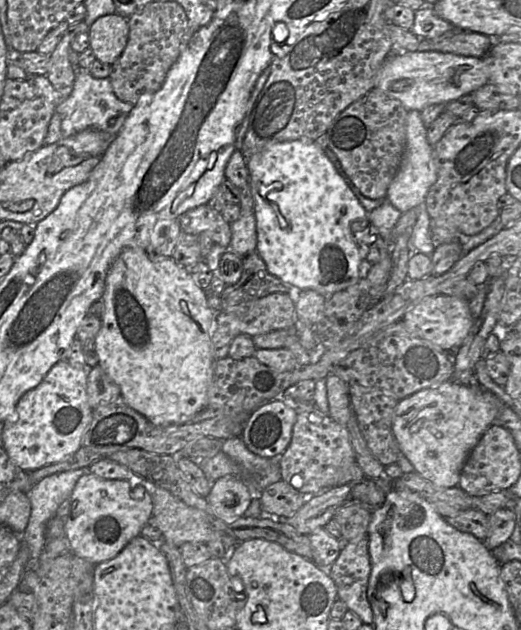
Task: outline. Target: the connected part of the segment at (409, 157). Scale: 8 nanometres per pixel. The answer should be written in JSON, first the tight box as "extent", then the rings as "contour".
{"extent":[386,110,437,214],"contour":[[[409,110],[406,116],[406,147],[397,174],[390,183],[386,200],[402,214],[425,204],[427,193],[437,178],[434,146],[427,138],[428,128],[424,125],[421,111]]]}

